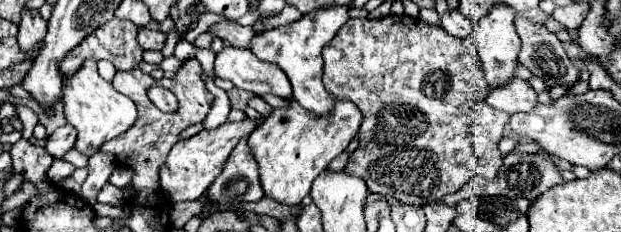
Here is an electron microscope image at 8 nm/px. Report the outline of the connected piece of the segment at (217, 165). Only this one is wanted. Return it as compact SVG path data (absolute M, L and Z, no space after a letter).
M246 119L240 123L222 123L216 129L202 129L198 135L178 141L170 149L166 163L160 167L160 187L162 187L164 197L170 199L172 203L192 201L192 199L202 197L210 189L214 179L222 173L224 163L230 151L234 149L234 145L238 143L238 139L252 133L256 127L258 123L252 119Z

